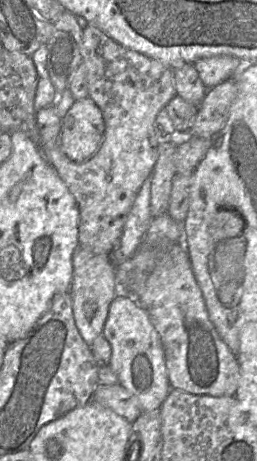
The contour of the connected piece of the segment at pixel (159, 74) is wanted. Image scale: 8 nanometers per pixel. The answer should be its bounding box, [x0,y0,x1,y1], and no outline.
[39,24,177,255]

